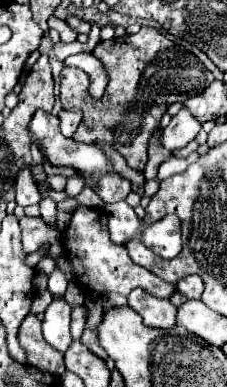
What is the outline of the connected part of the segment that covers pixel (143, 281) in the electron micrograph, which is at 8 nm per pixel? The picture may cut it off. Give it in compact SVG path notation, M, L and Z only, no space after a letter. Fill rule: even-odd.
M77 207L73 211L71 223L63 231L63 247L65 247L67 259L73 263L73 273L77 277L79 285L91 295L107 295L113 291L129 295L129 291L135 287L143 287L157 297L171 297L171 293L175 291L173 285L165 283L149 269L133 263L127 249L123 245L115 245L109 239L105 211L101 211L101 209Z

